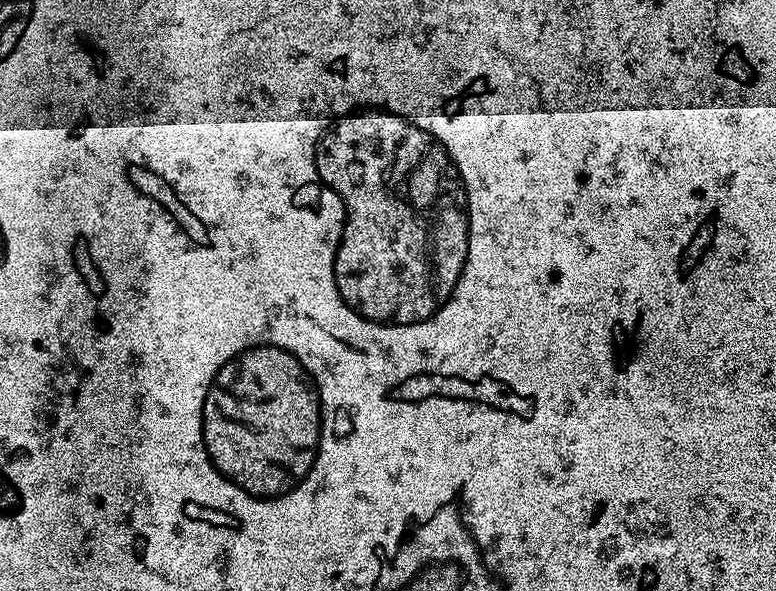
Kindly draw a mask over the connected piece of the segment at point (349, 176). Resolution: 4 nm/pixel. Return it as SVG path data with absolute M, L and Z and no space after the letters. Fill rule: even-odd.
M357 110L347 116L341 116L320 137L320 142L316 145L316 169L321 181L344 204L344 233L340 235L340 246L336 249L336 285L340 297L360 316L367 314L368 292L376 292L376 284L380 284L380 288L384 288L384 284L412 284L412 264L424 264L424 248L440 248L440 244L444 244L444 232L440 232L440 224L468 224L468 198L464 183L460 181L456 165L449 158L448 151L429 132L422 131L409 120L403 120L392 112Z

